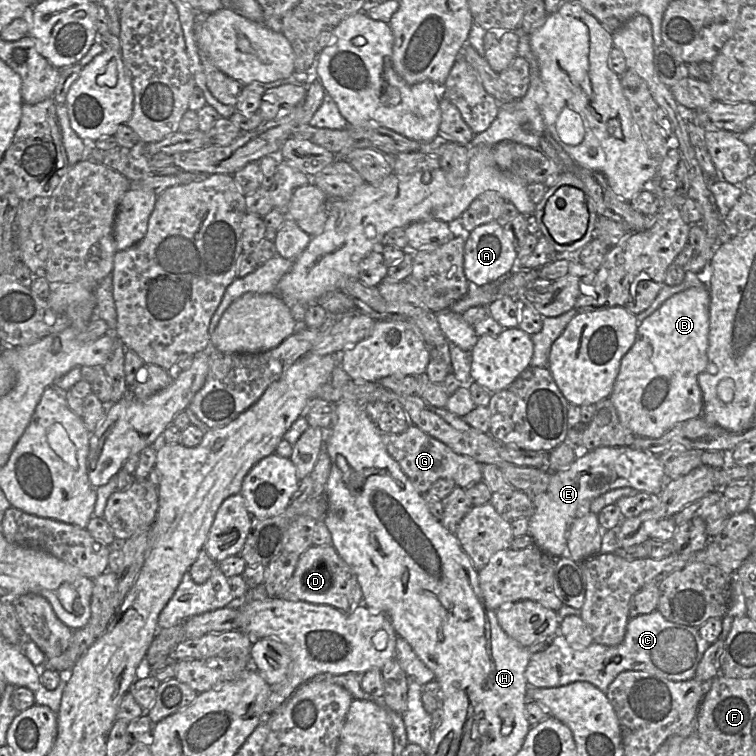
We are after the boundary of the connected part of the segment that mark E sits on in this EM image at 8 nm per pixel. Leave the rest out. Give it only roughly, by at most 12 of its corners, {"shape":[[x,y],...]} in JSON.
{"shape":[[581,451],[530,496],[528,534],[553,558],[592,500],[625,487],[660,495],[657,455]]}

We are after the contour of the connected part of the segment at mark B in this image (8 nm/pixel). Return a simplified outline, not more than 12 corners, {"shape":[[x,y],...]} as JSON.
{"shape":[[710,292],[637,327],[609,396],[636,437],[702,417]]}

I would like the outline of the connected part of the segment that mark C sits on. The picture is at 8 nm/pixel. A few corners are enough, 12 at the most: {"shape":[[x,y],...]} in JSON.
{"shape":[[655,610],[616,646],[578,650],[557,633],[531,653],[528,687],[585,681],[603,693],[624,671],[695,677],[709,645]]}

